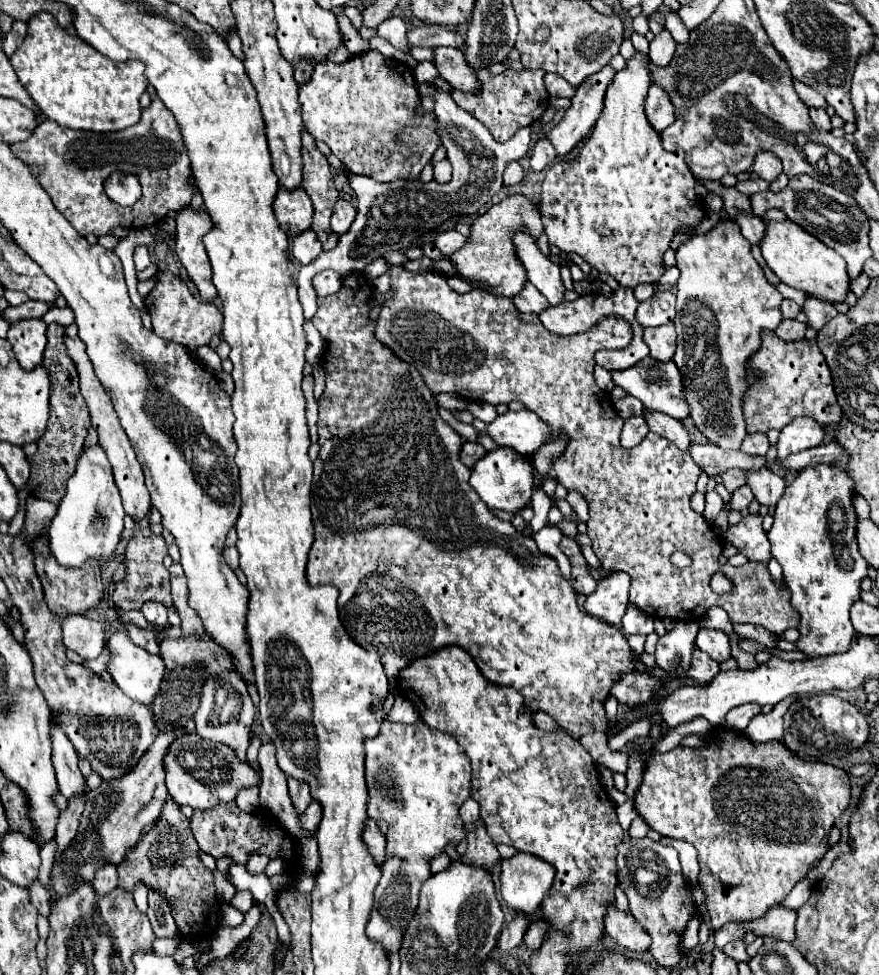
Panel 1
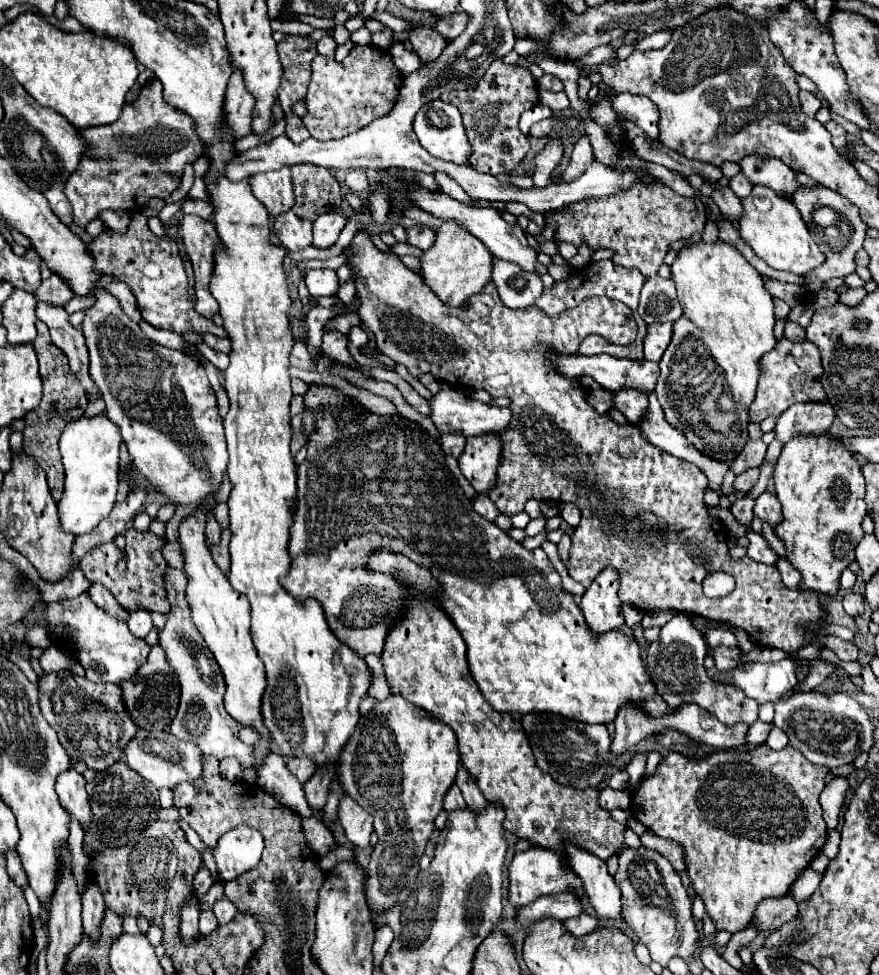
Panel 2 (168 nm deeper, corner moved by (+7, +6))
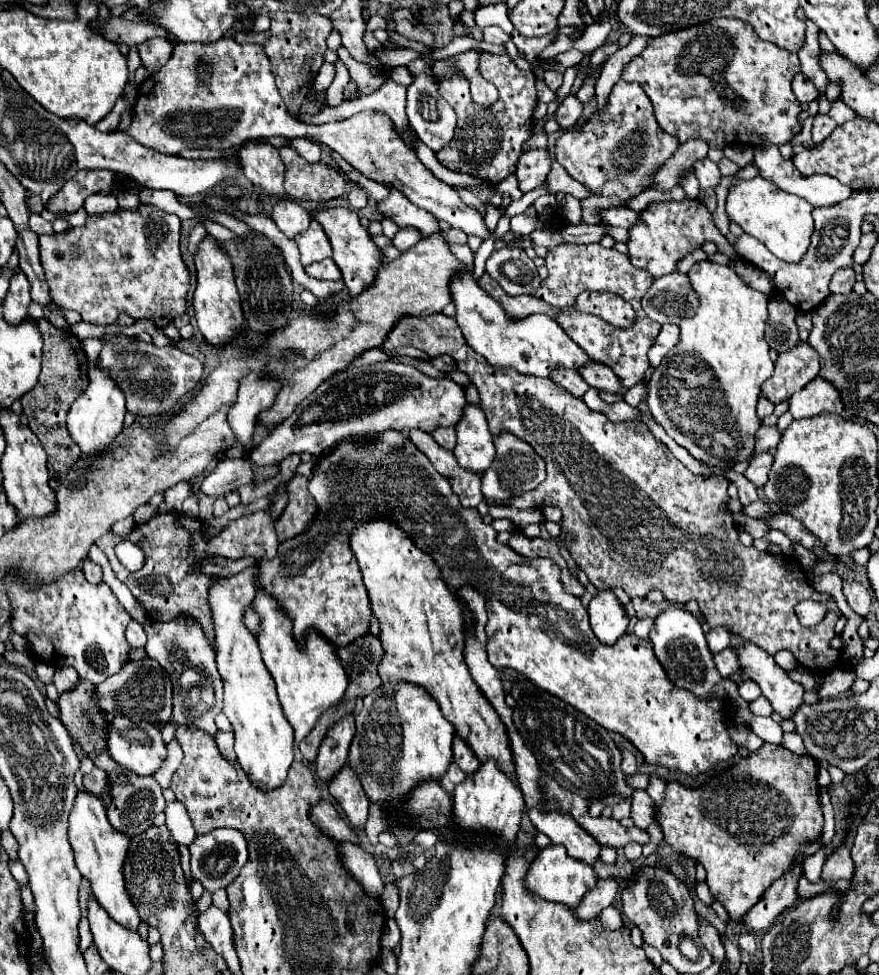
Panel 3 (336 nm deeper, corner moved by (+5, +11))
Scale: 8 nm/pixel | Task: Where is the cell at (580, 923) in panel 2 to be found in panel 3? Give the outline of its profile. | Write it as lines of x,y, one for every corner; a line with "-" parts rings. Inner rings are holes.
615,906
605,908
597,918
601,920
603,928
607,928
607,930
617,930
617,928
621,928
621,926
625,924
625,922
623,922
623,914
621,914

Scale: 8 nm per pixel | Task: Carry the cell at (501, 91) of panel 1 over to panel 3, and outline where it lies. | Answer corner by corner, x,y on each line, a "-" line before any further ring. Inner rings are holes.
481,54
479,74
499,90
499,100
489,108
477,106
471,100
469,80
463,74
453,72
439,80
441,98
445,98
457,114
457,130
453,142
449,142
445,150
437,150
435,156
445,168
471,174
495,186
515,172
515,162
523,154
523,144
533,136
533,110
537,108
535,76
531,70
519,70
507,54

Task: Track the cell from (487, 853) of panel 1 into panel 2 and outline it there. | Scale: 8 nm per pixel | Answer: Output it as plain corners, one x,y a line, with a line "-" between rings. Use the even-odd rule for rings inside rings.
461,767
459,773
457,773
457,785
463,793
463,799
467,803
467,809
471,809
475,815
481,813
485,807
487,807
487,799
483,797
483,793
479,791
479,787
475,785
473,777

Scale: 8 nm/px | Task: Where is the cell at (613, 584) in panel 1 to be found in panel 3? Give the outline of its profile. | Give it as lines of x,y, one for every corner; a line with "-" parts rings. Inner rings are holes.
603,590
591,600
589,620
595,636
605,646
613,646
629,626
629,616
611,590

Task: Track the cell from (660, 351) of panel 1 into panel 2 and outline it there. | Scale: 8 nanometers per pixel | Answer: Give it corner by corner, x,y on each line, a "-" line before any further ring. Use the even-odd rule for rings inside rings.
651,323
645,335
645,359
659,361
671,341
671,323

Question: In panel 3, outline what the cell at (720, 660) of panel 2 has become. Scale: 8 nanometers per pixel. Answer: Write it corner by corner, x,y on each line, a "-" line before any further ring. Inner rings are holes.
731,634
731,646
739,654
743,672
761,686
761,694
771,702
773,710
783,720
791,720
793,710
797,710
797,706
803,704
801,684
793,682
787,676
787,672
777,666
773,656
769,656
755,644
741,642
741,638

